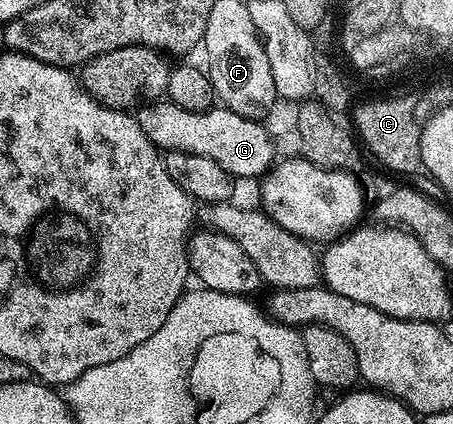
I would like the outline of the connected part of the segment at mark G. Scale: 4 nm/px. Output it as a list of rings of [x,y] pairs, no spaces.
[[[151,101],[140,106],[137,118],[145,137],[164,152],[184,151],[185,153],[201,153],[201,157],[213,157],[221,169],[243,179],[262,176],[272,164],[271,139],[262,127],[263,123],[244,119],[224,105],[216,105],[209,111],[193,113],[189,109],[181,109],[170,101]]]

